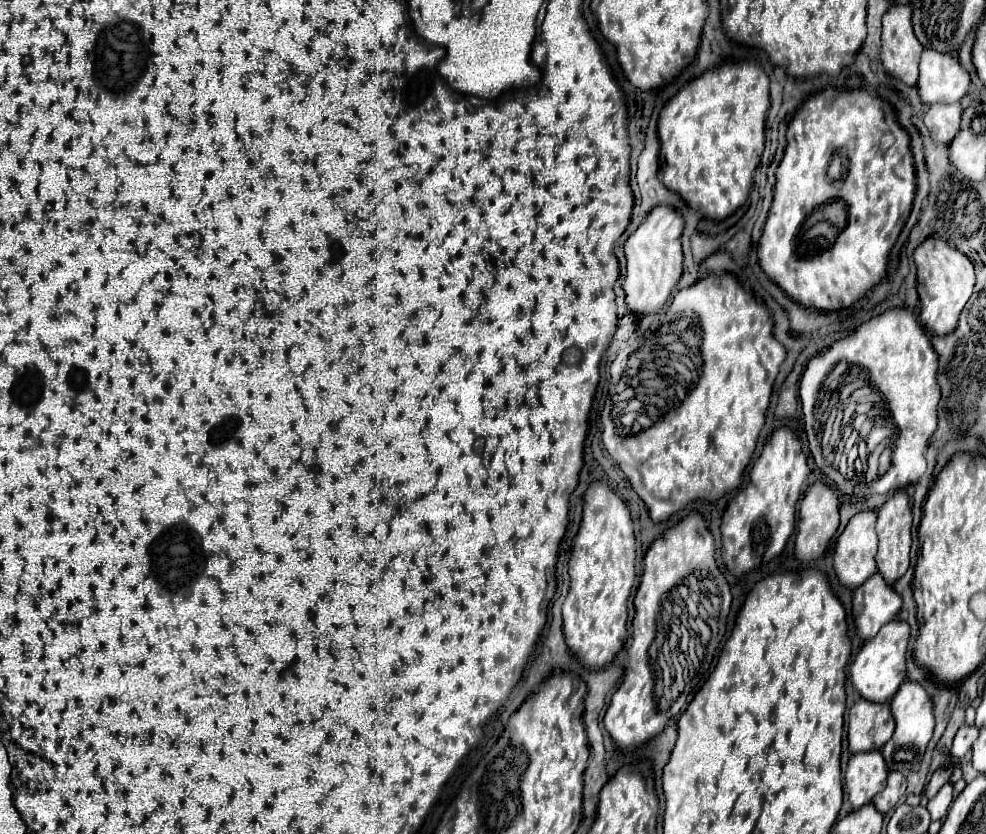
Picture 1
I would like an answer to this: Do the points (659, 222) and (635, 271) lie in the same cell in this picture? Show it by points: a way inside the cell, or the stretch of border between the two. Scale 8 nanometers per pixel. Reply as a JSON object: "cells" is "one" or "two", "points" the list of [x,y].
{"cells":"one","points":[[652,251]]}

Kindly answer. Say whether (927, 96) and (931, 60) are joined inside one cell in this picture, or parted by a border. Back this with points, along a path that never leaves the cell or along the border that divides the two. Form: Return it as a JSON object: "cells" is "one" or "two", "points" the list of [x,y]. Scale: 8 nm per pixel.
{"cells":"one","points":[[935,78]]}

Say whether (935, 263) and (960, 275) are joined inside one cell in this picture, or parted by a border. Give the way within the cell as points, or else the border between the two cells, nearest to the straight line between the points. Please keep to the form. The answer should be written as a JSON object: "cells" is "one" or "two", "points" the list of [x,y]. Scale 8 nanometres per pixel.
{"cells":"one","points":[[948,269]]}

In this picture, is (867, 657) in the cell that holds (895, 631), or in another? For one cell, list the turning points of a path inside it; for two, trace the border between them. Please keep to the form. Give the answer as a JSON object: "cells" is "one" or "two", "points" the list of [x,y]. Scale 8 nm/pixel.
{"cells":"one","points":[[884,650]]}

